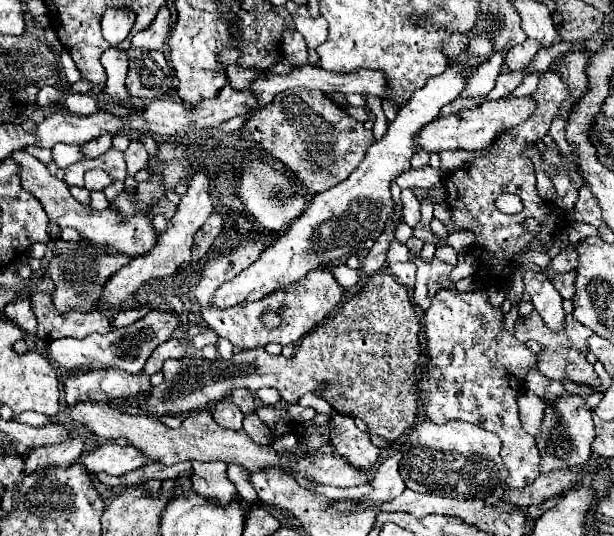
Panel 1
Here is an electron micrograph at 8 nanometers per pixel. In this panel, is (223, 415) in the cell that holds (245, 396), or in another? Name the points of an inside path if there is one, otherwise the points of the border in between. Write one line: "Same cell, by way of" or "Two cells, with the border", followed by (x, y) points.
Two cells, with the border (229, 400), (233, 401), (233, 404), (236, 404), (236, 407), (239, 407), (244, 412), (244, 415)

